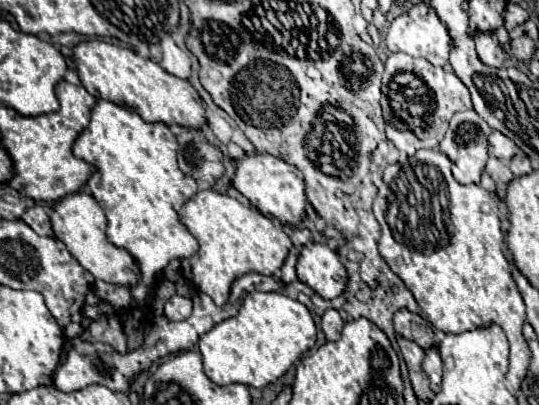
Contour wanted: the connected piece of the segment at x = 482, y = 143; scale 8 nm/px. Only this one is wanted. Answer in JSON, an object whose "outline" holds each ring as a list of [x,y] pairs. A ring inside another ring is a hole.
{"outline":[[[460,111],[450,119],[450,127],[440,143],[440,151],[450,157],[452,173],[460,183],[480,183],[480,173],[488,159],[488,123],[474,111]]]}

